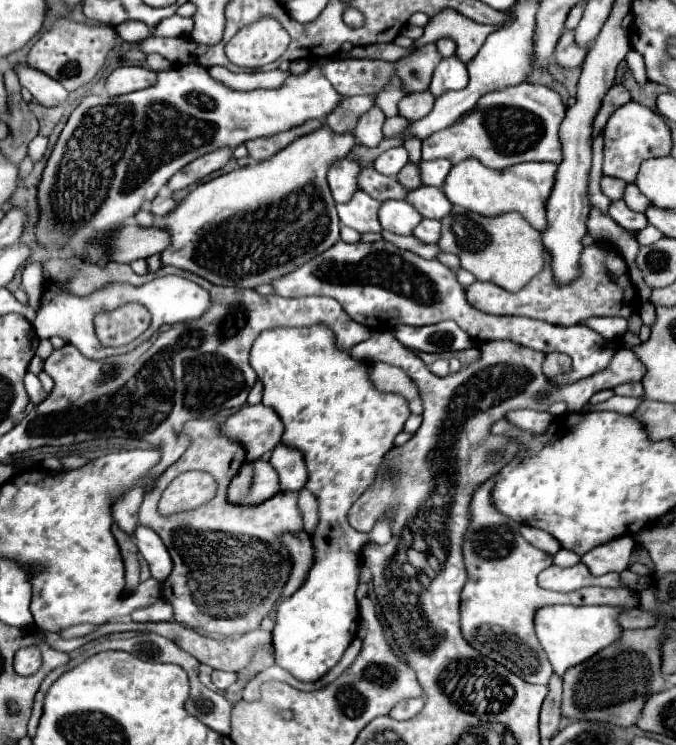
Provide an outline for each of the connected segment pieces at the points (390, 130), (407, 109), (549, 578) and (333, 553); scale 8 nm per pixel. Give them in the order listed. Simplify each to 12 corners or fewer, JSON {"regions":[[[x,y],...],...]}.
{"regions":[[[401,117],[385,119],[385,137],[399,137],[409,127]],[[429,91],[405,95],[399,115],[413,123],[431,111],[435,99]],[[583,563],[551,565],[539,573],[543,589],[569,593],[583,587],[623,587],[619,573],[589,575]],[[323,323],[251,367],[303,451],[315,563],[277,605],[277,665],[313,683],[355,639],[347,511],[411,411]]]}

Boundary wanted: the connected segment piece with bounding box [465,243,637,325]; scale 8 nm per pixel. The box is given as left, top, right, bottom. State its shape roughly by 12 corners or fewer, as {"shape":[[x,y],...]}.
{"shape":[[605,245],[581,255],[581,277],[555,287],[551,255],[521,291],[475,281],[467,301],[489,315],[553,325],[631,317],[625,261]]}

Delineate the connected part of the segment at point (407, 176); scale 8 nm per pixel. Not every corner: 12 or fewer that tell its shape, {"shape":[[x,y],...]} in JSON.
{"shape":[[407,165],[397,179],[407,191],[423,185],[419,165]]}

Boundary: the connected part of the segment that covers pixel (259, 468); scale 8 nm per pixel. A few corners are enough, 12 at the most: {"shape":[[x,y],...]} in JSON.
{"shape":[[257,459],[251,491],[239,505],[263,503],[281,491],[277,473]]}

